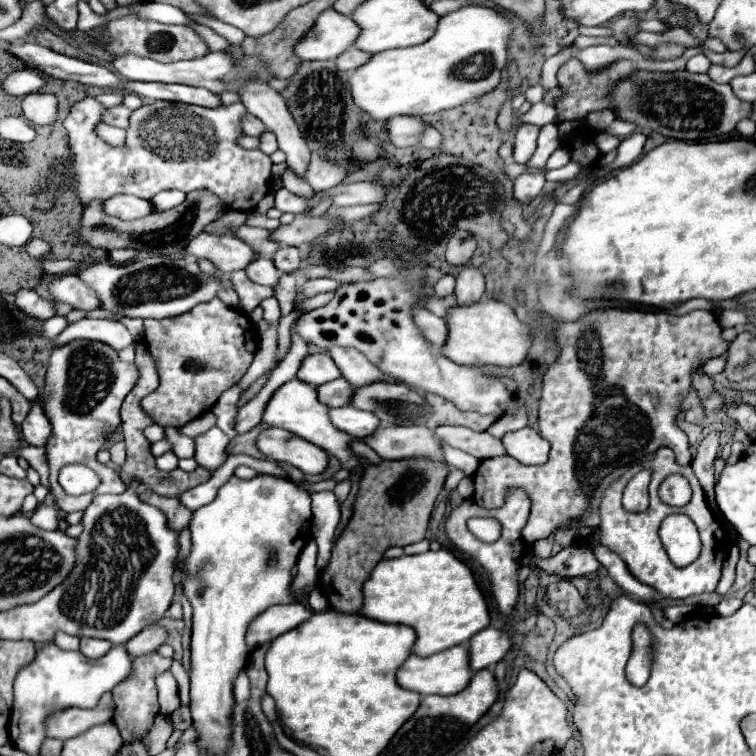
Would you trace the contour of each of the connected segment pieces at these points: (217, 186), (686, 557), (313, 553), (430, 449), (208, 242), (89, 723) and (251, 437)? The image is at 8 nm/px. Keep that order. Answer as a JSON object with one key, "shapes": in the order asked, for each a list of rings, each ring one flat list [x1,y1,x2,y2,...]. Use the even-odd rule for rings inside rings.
{"shapes":[[[84,100,76,102,70,114,64,120,64,128,68,132,68,146,72,152,70,164,66,164,66,172,74,174,70,182,70,190,80,198,82,208,88,208,92,200,106,200,116,194,134,194,138,198,150,200,162,190,210,190,216,194,224,208,252,212,254,210,254,190,256,190,256,206,270,192,272,184,272,160,260,150,244,150,236,144,236,138,242,134,240,118,246,114,246,108,236,102,220,108,202,108,180,102,146,102,138,110,132,112,128,124,128,136,124,146,110,146,94,134,94,122,90,120,90,112,84,106]],[[670,516,660,526,662,544,676,566,688,566,700,554,700,538,694,522,686,516]],[[310,540,301,551,297,562,297,575,292,582,292,591,310,591,318,578,316,568,317,545]],[[380,426,364,442,384,460,400,460,414,456,428,456,444,460,440,440,426,426]],[[206,232,196,236,196,240,190,240,188,248,184,248,182,254,186,258,196,258,196,260,206,258,224,274,242,270,256,258,254,250,248,244,244,244,242,240,238,240,230,234,214,236,214,234,206,234]],[[106,692,100,698,98,706,92,710,64,708,64,710,48,716,48,720,44,722,46,736,58,738,58,740,68,740,68,738,74,738,80,732,84,732,96,724,112,720,112,714,114,714,114,700,112,700,112,694]],[[260,424,260,426,256,426,254,430,250,430,248,434,232,438,230,444,228,444,228,448,226,448,226,454,246,454,246,456,256,456,258,460,264,460,264,456,258,452,258,448,256,448,256,444,254,444,254,442,256,442,256,436,260,434,262,428,264,428,264,426]]]}

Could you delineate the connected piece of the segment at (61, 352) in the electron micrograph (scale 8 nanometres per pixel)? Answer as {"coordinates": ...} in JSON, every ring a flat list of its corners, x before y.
{"coordinates":[[74,340,66,346,60,346,50,356,50,366,44,380,44,392,38,398,38,404,44,408,52,424,52,434,48,440,48,466,50,466,50,494,54,504,62,512,84,510,94,494,68,496,58,484,58,470,66,464,80,462,96,470,102,478,96,494,122,494,126,490,118,472,100,464,96,454,102,450,106,438,110,438,120,426,120,406,126,394,134,388,138,378,136,366,130,362,120,362,118,352,100,342]]}

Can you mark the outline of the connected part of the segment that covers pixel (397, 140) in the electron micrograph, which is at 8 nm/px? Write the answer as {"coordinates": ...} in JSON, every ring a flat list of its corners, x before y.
{"coordinates":[[394,116,386,122,386,132,388,140,396,148,406,148,406,146,416,146,418,138,422,134,424,122,412,116]]}

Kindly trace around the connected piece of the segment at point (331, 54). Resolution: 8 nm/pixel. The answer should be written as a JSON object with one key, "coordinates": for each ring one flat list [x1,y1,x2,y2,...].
{"coordinates":[[328,8,320,12,314,28,310,28,300,42,296,42,296,56,300,60,334,60,352,46,360,28,344,14]]}

